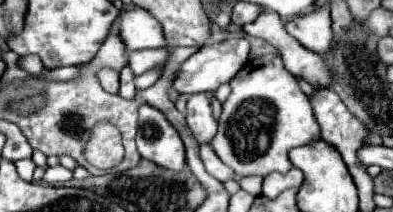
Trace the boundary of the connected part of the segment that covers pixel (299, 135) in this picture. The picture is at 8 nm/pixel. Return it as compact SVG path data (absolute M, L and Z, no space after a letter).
M261 56L249 60L231 80L231 94L223 102L219 130L209 144L223 164L243 178L289 172L289 150L315 138L321 138L319 124L295 76L283 68L281 56Z

